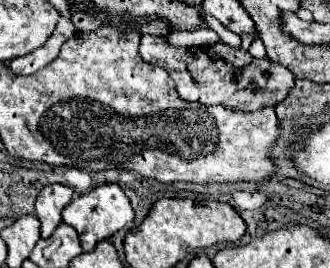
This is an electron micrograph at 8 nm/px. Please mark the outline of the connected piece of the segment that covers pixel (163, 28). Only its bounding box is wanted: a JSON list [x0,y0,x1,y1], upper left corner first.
[141,20,169,36]

